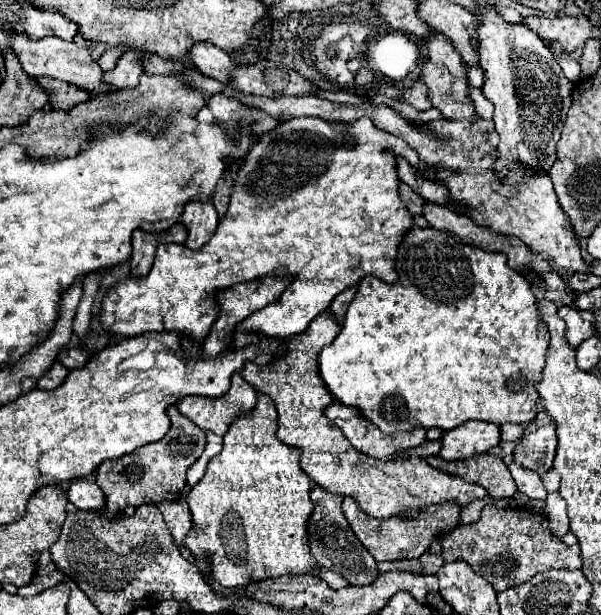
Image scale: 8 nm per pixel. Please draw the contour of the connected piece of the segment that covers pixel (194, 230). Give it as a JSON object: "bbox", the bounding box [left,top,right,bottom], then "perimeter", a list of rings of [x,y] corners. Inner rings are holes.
{"bbox":[180,199,220,249],"perimeter":[[[206,199],[206,201],[186,203],[180,221],[188,229],[186,245],[190,249],[200,249],[214,235],[220,217],[216,215],[216,209],[212,207],[212,201]]]}

